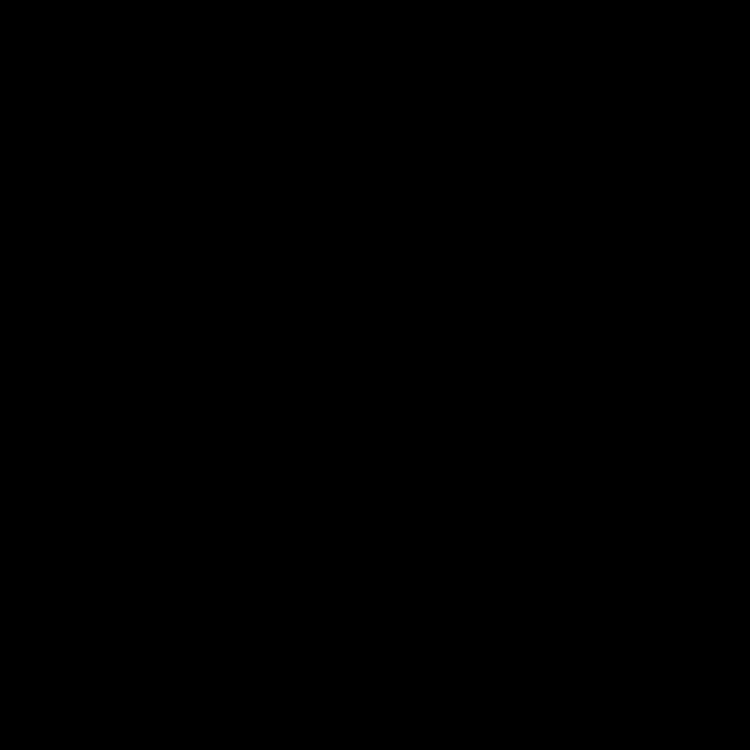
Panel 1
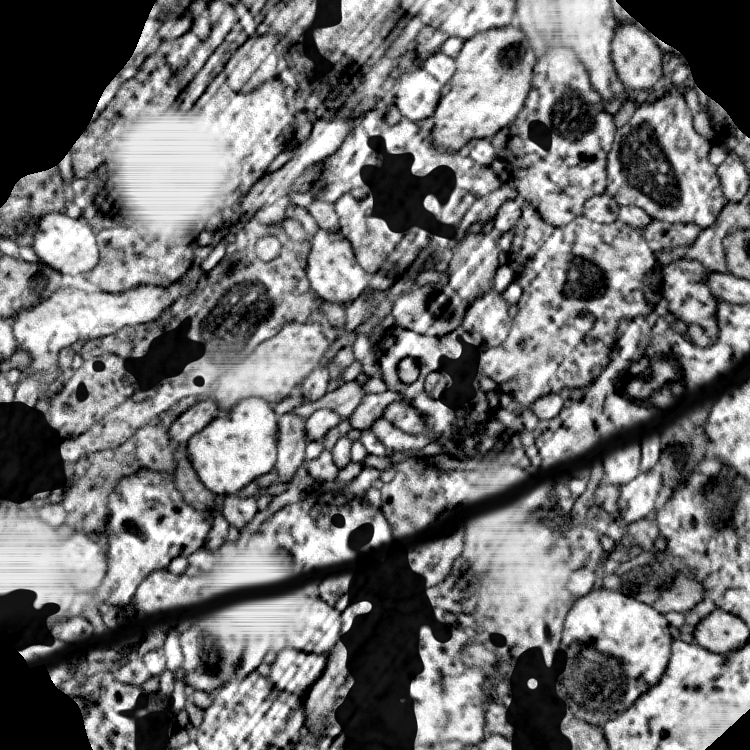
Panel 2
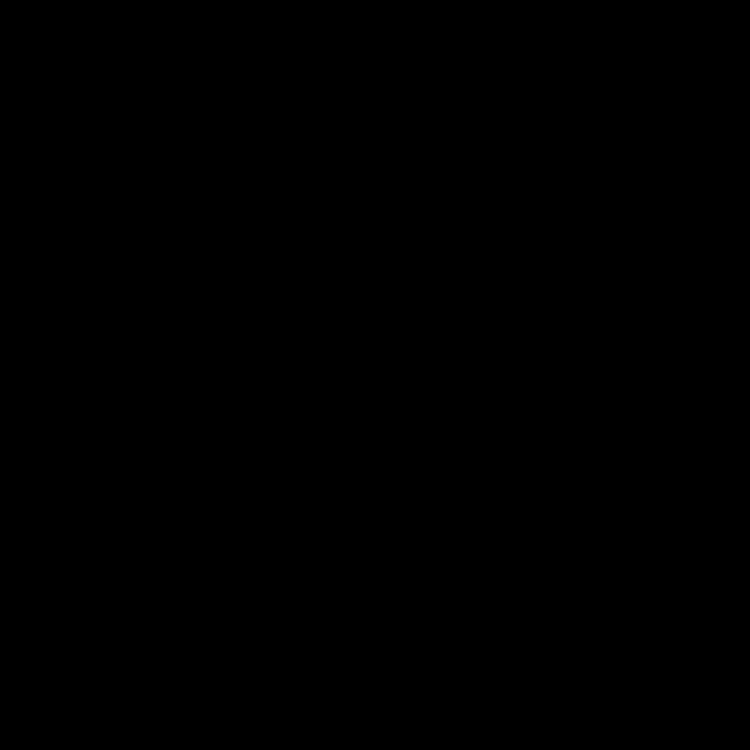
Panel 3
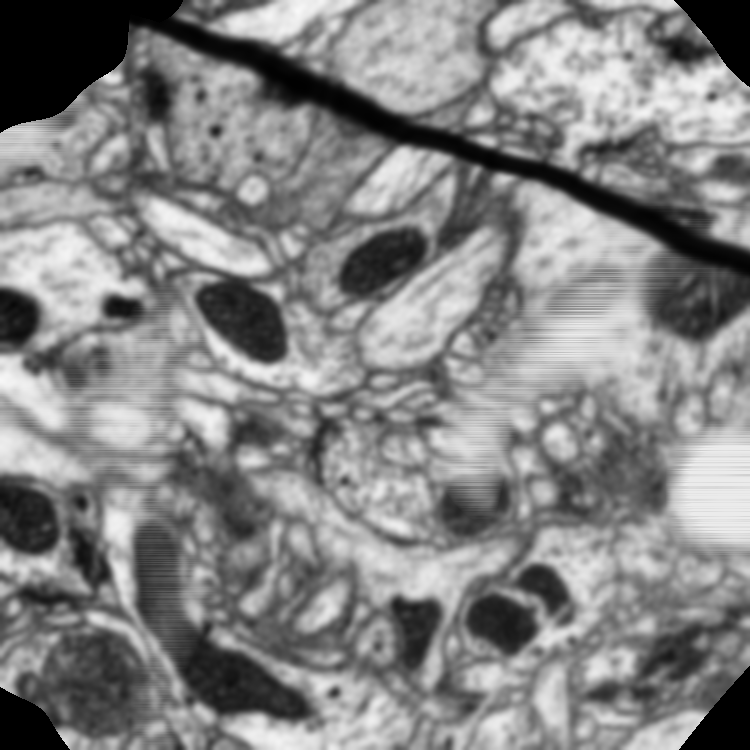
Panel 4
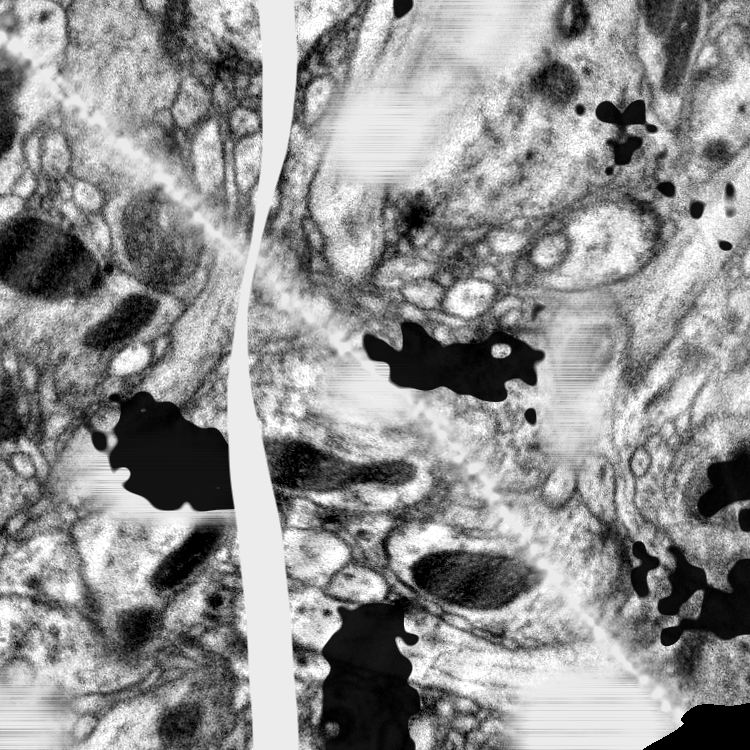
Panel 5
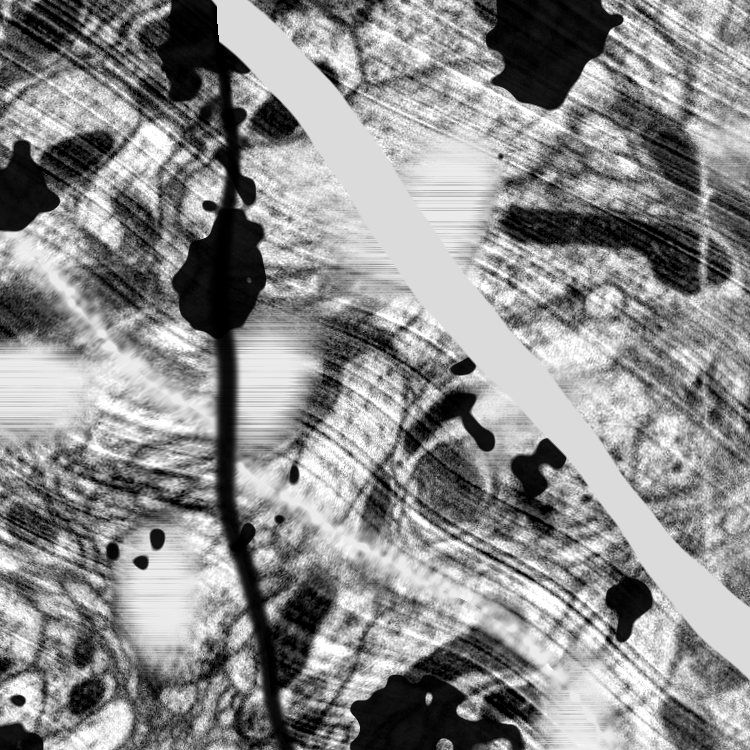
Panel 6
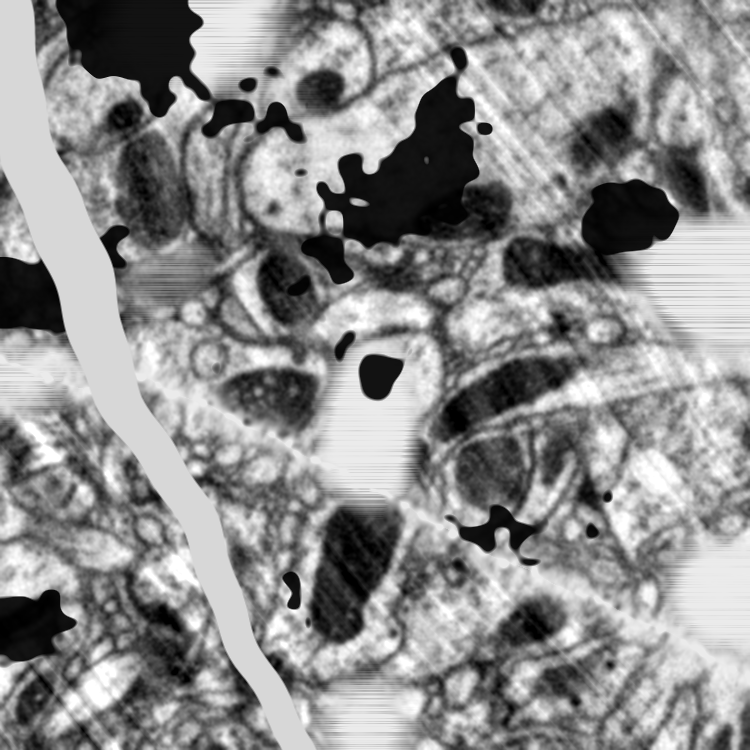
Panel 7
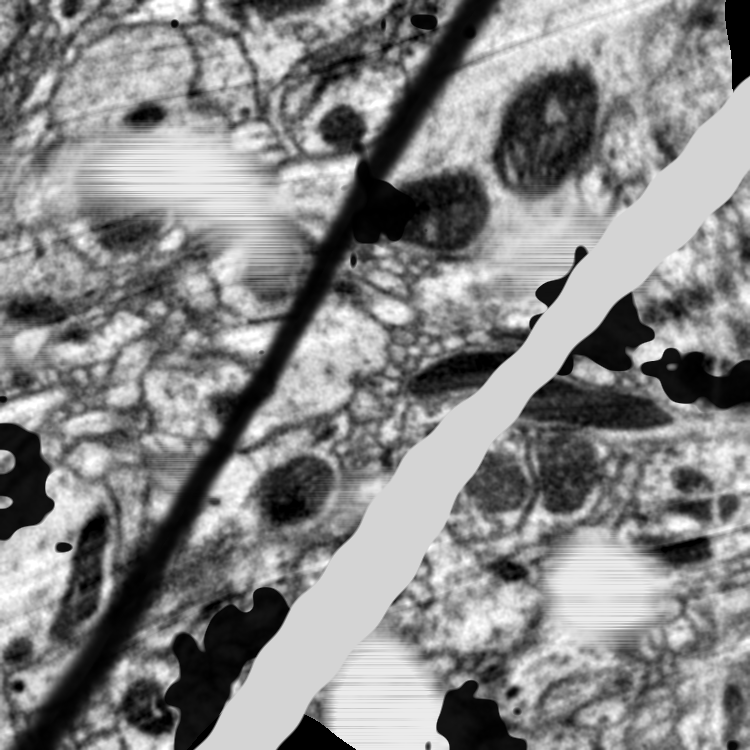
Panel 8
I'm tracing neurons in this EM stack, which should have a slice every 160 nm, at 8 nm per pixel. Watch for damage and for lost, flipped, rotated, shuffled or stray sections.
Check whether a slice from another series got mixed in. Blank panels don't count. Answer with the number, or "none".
2

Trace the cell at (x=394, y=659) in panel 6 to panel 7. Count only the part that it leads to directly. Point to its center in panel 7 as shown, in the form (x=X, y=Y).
(x=528, y=610)

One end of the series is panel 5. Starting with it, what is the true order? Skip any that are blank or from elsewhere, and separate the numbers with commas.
5, 4, 8, 7, 6

